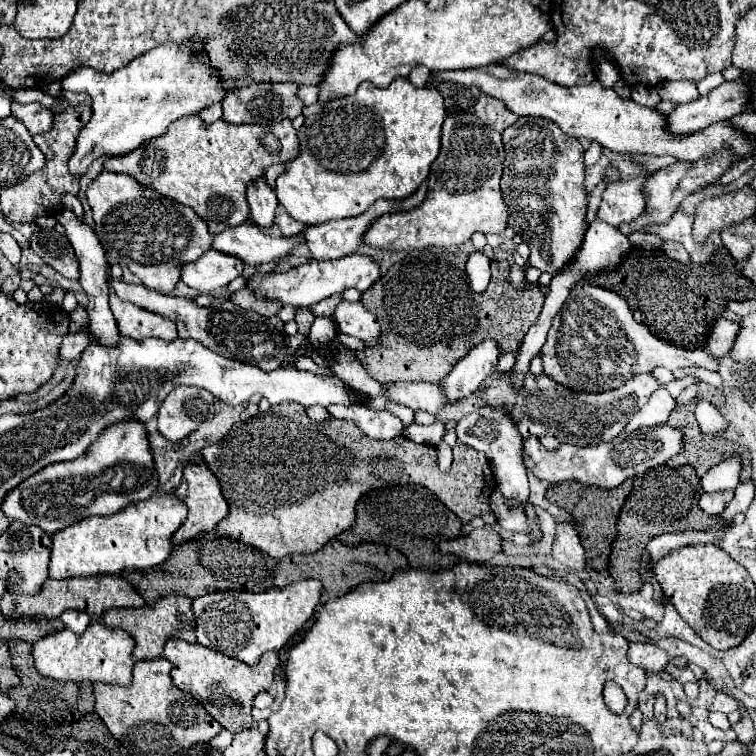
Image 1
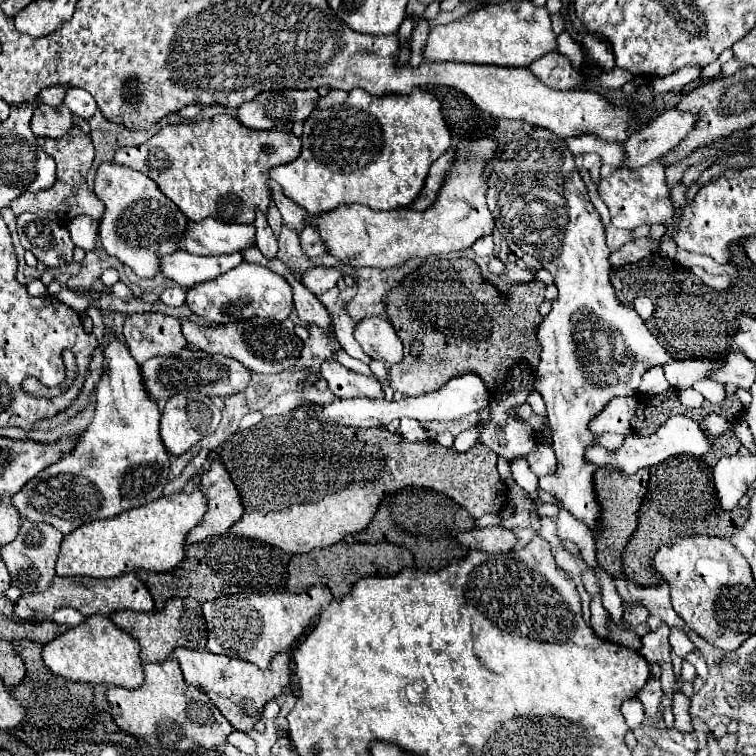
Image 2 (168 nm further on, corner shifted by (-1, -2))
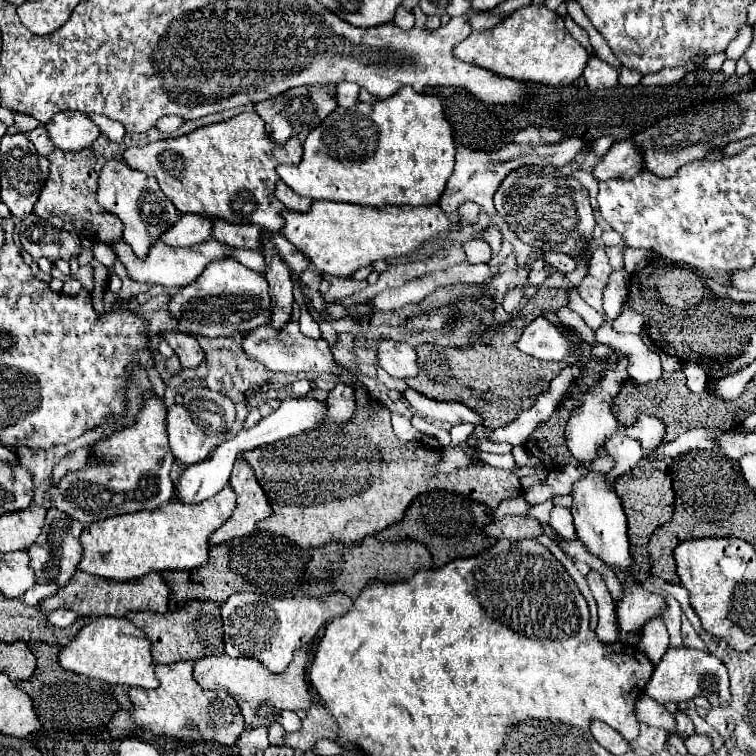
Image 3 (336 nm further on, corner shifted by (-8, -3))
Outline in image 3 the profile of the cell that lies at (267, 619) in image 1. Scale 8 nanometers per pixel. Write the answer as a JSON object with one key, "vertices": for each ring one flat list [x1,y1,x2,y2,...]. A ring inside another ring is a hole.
{"vertices":[[238,592,222,604,224,642,226,654,232,658,248,656,260,660,270,672,284,672,292,662,294,652,310,642,316,632,332,618,344,616,352,608,352,598,346,594,332,594,324,600,318,598,274,598,252,592]]}

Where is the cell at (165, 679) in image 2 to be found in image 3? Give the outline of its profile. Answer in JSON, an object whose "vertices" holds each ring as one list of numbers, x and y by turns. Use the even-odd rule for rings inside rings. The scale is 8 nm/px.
{"vertices":[[182,660,168,666,156,666,160,686,156,690,130,688,130,700,134,702,134,722,154,734,166,734,188,740,210,740,222,746,234,746,244,732,244,716,238,702,224,690,204,690,192,676,194,662]]}

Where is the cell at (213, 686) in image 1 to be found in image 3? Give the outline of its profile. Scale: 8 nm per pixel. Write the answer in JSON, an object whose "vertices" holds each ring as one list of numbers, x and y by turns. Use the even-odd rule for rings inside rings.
{"vertices":[[306,648,298,650,294,654,292,664,286,668,284,674,272,674,262,662,254,658,230,658,228,654,222,656,208,656,194,662,194,680,202,688,222,688,228,694,236,698,240,704,242,716,246,720,246,726,258,728,258,726,270,726,268,716,278,716,282,710,302,710,306,712,312,706,312,696,306,682,306,666,310,662,310,656]]}

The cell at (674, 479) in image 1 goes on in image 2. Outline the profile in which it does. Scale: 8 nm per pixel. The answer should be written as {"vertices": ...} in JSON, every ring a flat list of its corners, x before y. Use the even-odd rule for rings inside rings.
{"vertices":[[667,459,651,467,649,473,651,477,647,493,639,507,637,529,629,537,623,557,623,573,627,581,639,587,657,585,663,581,653,569,653,555,661,545,669,543,677,535,715,535,729,539,733,531,737,531,737,521,743,521,745,515,745,511,739,507,733,511,723,511,719,507,709,467,703,467,703,463,691,463,687,459]]}

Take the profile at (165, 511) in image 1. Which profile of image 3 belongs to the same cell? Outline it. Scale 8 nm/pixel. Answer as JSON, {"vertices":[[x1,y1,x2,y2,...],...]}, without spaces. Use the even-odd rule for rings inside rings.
{"vertices":[[230,486,200,504,182,504,170,500,158,510,144,510,134,514,114,516,102,522,88,524,82,532,84,558,80,570,108,580,136,580,150,572,162,570,188,570,208,562,208,538,216,532,234,512,236,494]]}

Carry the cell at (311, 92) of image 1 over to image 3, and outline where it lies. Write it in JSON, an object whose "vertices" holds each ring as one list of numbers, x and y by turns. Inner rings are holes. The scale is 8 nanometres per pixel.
{"vertices":[[341,82,336,86,336,96,338,96,338,106,342,108,352,108,360,102,358,98,358,92,360,92,360,87,351,82]]}

